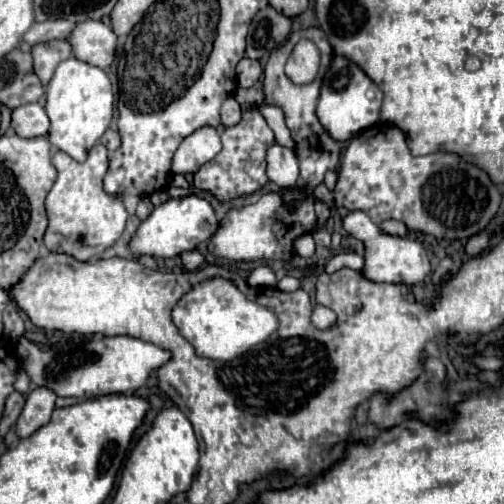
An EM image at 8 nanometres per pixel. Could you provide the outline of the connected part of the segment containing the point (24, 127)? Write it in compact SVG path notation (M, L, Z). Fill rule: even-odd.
M41 103L21 105L13 111L11 127L19 137L39 137L49 133L49 117Z

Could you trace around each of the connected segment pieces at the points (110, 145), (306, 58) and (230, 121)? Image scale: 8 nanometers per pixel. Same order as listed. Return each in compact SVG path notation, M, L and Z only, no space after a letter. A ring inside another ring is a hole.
M107 129L105 131L105 135L101 137L101 143L109 149L109 151L115 151L117 147L119 147L119 143L121 143L121 139L119 139L119 133L117 131L111 131L111 129Z
M301 39L285 63L285 75L293 83L309 83L315 79L319 69L319 49L313 41Z
M229 97L221 107L221 123L225 127L233 127L239 121L241 121L241 105L233 97Z

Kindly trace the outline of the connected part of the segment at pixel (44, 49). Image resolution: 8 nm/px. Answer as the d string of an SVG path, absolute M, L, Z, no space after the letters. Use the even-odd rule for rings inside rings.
M57 39L57 41L45 41L41 45L33 47L33 61L35 61L35 75L41 79L43 85L49 83L53 77L55 67L73 57L73 49L67 39Z

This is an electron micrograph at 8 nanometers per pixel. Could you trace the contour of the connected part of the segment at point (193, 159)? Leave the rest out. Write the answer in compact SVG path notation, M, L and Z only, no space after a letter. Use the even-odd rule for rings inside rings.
M205 125L205 127L197 129L195 133L191 133L189 137L183 139L177 153L173 155L173 167L171 169L175 173L191 175L201 165L211 161L219 151L221 151L221 139L219 139L217 129Z

